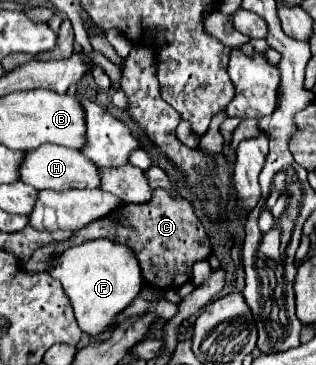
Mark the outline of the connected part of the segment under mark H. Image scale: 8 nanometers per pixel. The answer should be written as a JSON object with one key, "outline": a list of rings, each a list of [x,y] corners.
{"outline":[[[43,144],[27,152],[27,160],[21,168],[21,180],[37,190],[69,190],[69,188],[101,188],[99,168],[79,150],[63,148],[55,144]]]}

